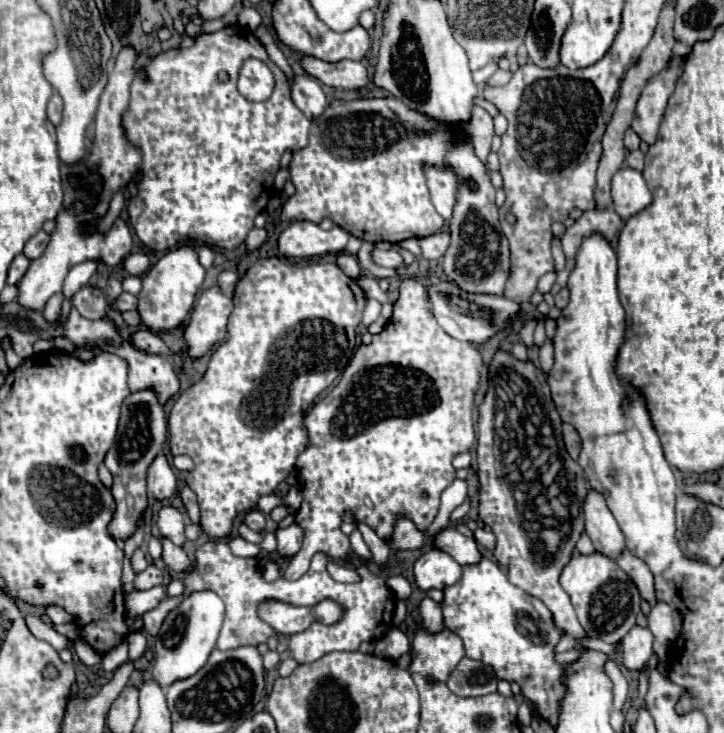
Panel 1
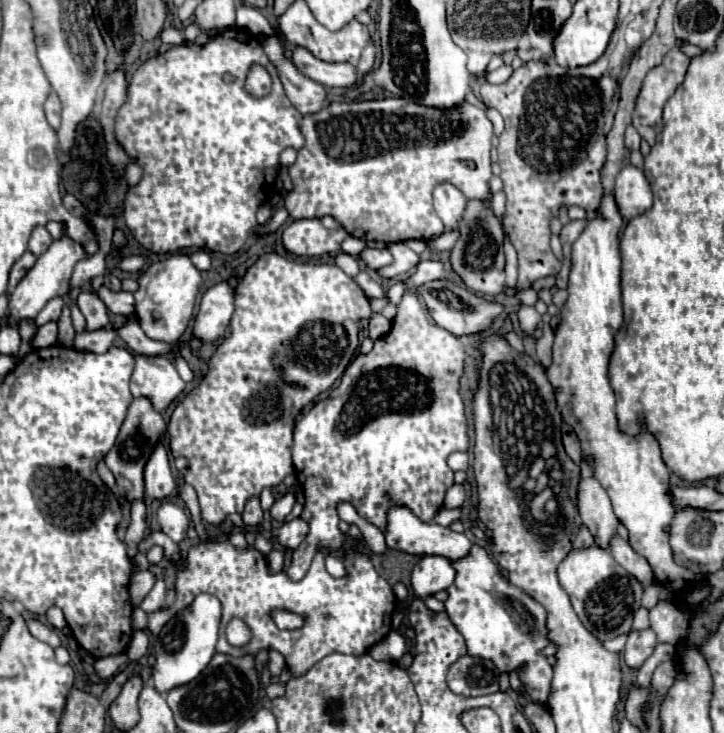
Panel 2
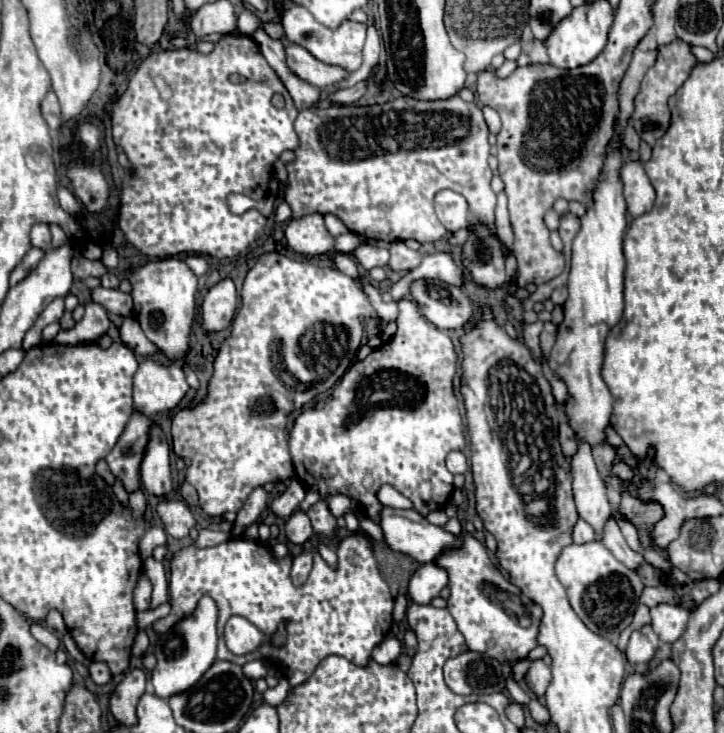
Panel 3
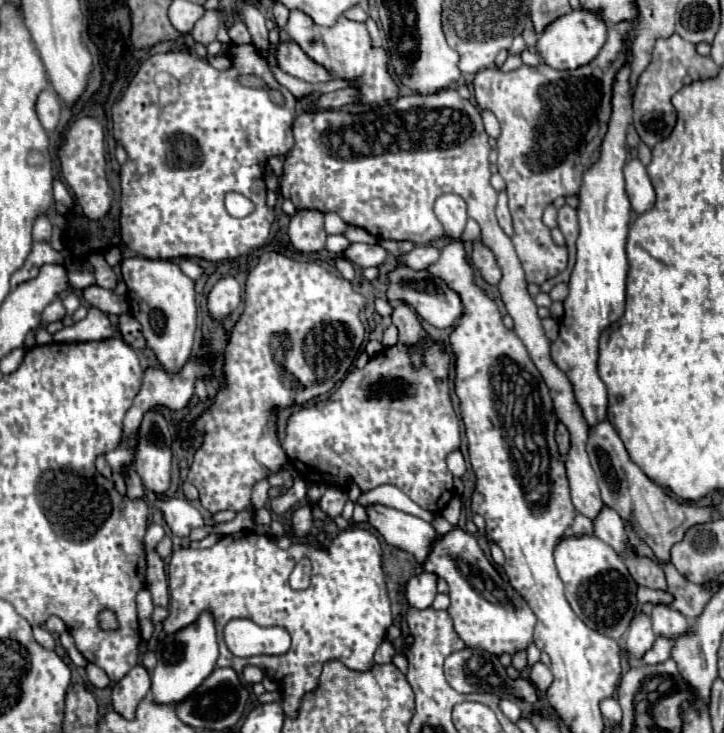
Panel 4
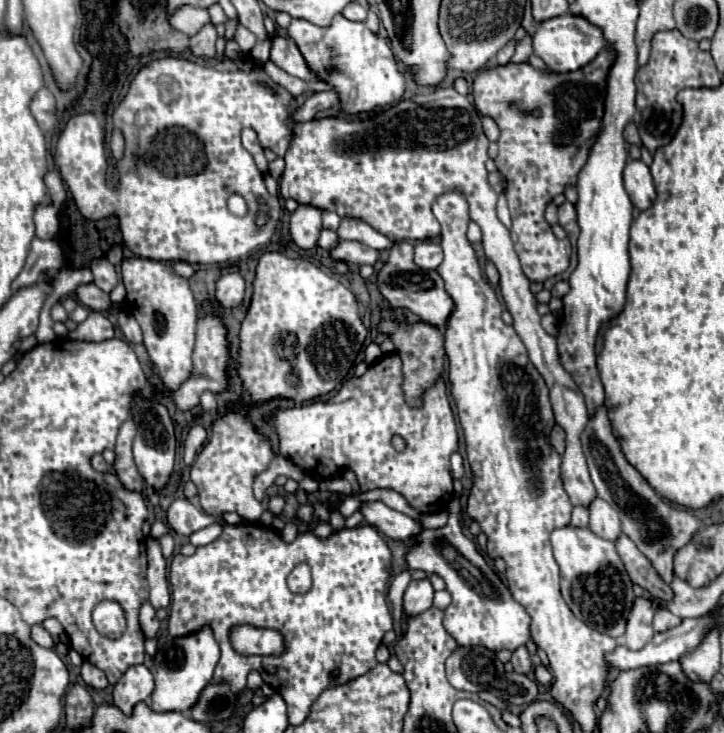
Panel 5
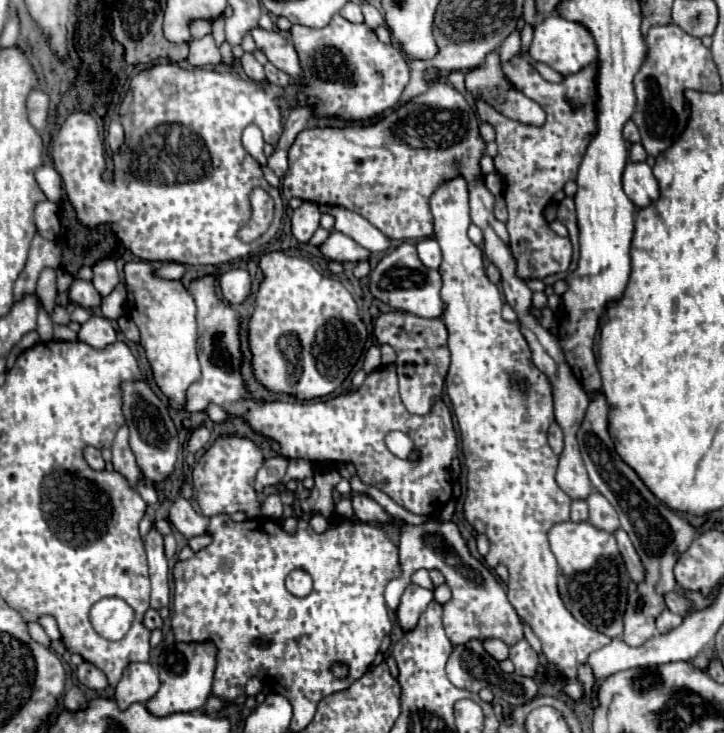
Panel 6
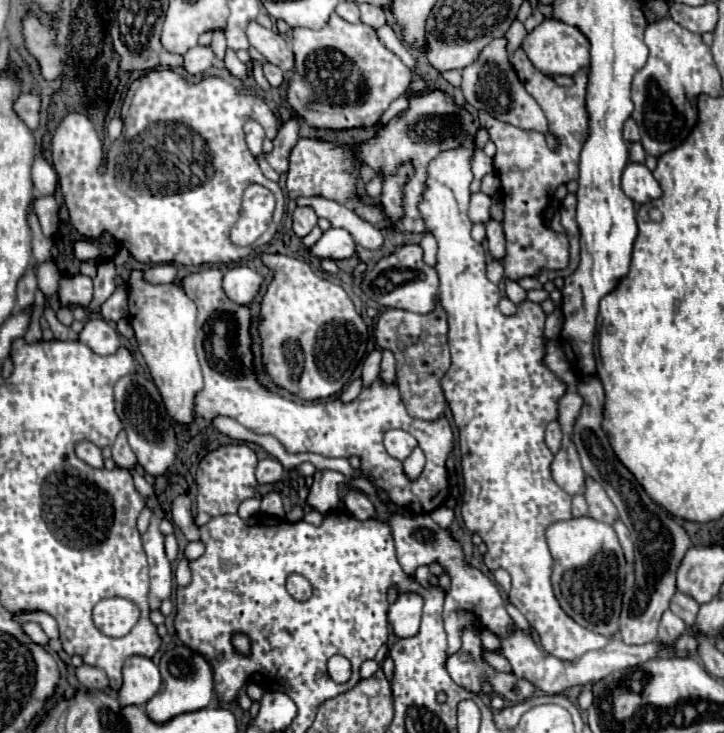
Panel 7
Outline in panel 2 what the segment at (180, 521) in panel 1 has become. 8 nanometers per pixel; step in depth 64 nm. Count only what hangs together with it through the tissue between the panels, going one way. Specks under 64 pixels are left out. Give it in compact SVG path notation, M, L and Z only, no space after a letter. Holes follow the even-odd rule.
M162 502L158 508L158 524L164 534L168 534L176 544L186 538L186 528L188 528L188 514L184 508L172 504L172 502Z

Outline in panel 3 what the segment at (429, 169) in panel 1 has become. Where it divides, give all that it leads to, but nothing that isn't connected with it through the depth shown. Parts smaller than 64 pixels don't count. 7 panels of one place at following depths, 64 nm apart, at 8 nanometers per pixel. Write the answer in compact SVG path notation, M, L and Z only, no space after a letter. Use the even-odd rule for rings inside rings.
M440 190L434 198L434 208L448 232L456 232L468 224L468 202L454 190Z

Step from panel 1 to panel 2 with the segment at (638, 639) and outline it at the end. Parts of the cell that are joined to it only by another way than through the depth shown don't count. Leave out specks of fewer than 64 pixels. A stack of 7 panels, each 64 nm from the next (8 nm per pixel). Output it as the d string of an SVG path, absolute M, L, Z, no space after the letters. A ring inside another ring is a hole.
M650 628L630 632L628 640L626 640L626 646L624 646L626 666L638 670L646 662L646 658L652 654L654 646L656 646L656 636L654 636L654 632Z

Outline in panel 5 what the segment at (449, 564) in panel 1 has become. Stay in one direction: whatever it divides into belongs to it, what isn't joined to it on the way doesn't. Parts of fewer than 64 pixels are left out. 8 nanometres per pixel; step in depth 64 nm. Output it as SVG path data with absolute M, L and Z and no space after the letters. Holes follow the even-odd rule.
M430 578L410 580L410 586L404 592L404 612L408 616L420 614L432 606L432 598L434 598L434 588L430 584Z

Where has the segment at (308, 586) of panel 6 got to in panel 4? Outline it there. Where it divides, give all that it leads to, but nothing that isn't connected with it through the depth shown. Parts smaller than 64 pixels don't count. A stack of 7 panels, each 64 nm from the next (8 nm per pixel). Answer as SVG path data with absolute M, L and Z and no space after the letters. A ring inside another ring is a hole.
M302 558L296 566L294 566L294 570L292 570L292 574L290 574L290 586L294 588L294 590L304 590L308 584L310 584L310 560L308 558Z

